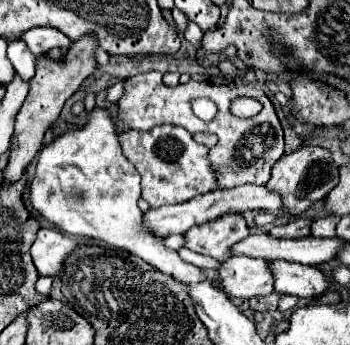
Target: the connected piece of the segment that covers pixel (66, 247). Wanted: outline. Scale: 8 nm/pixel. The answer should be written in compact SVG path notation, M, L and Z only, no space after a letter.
M40 228L38 238L30 248L30 254L38 270L38 276L58 276L58 272L64 266L64 260L76 248L94 246L94 244L98 242L90 238L76 238L54 228Z

